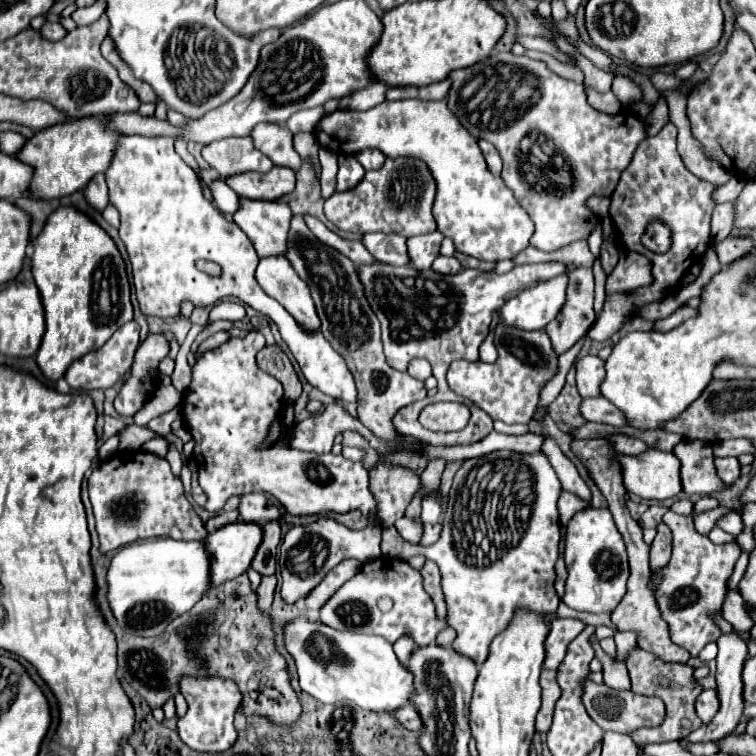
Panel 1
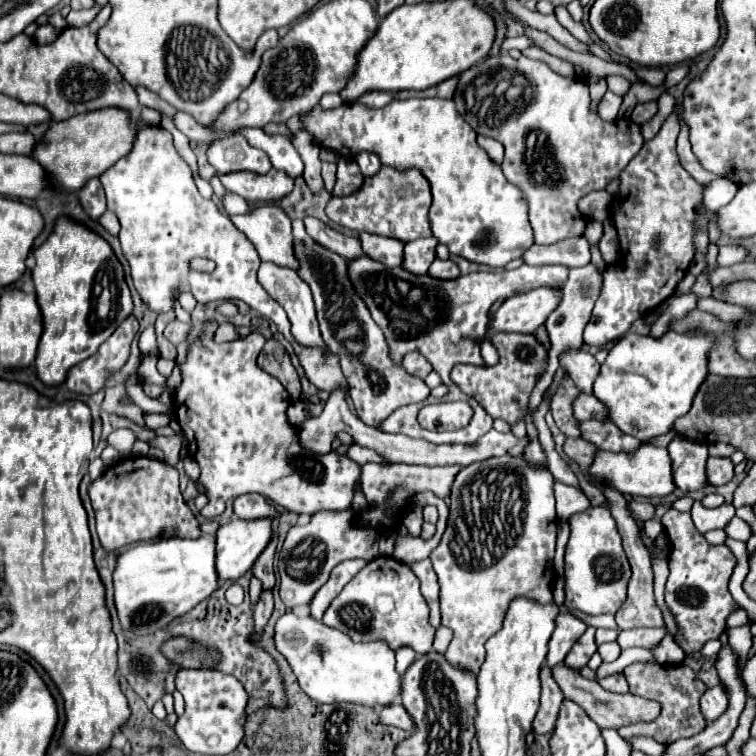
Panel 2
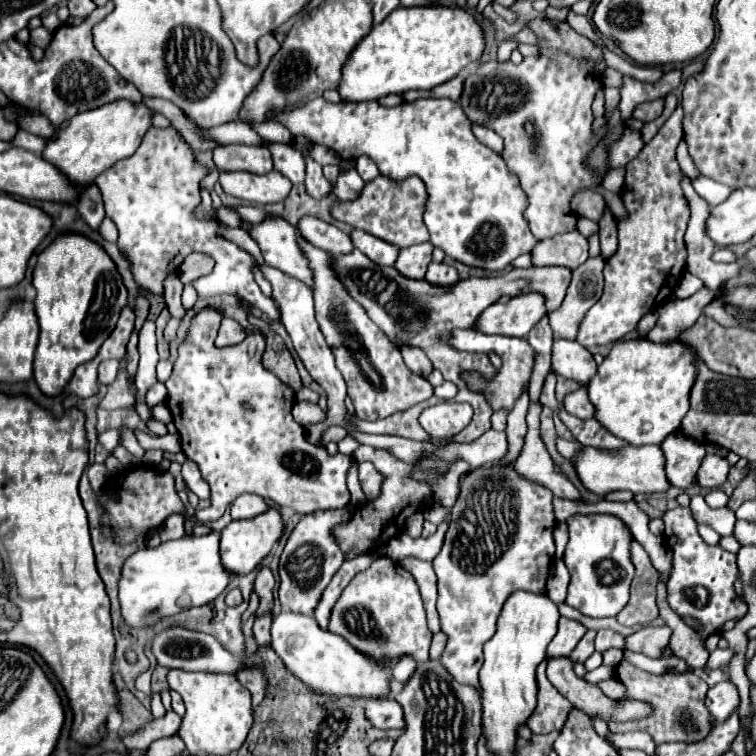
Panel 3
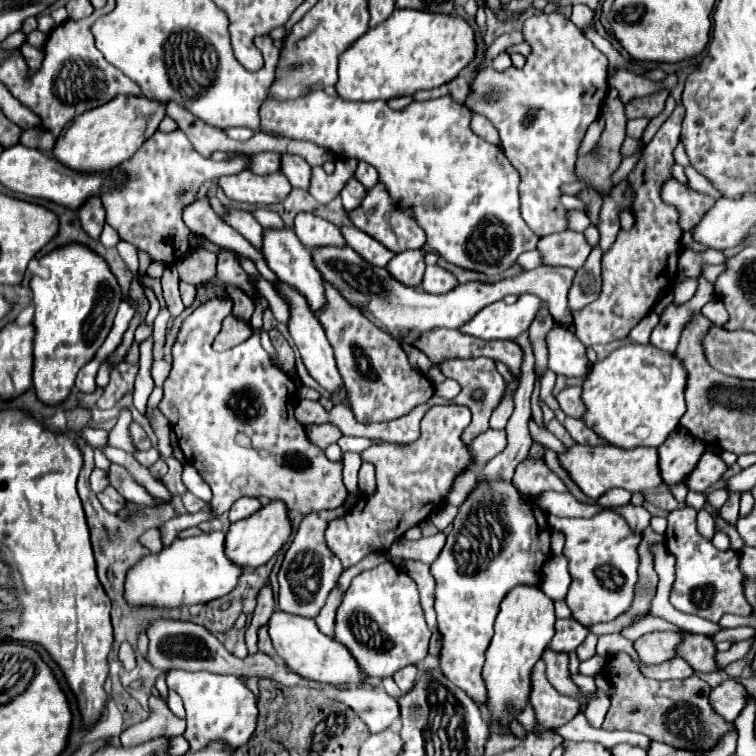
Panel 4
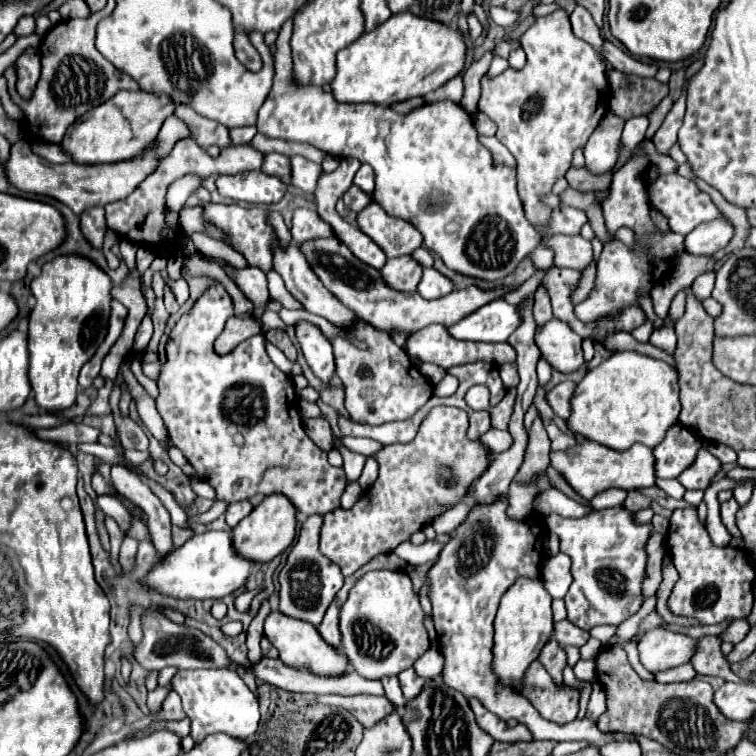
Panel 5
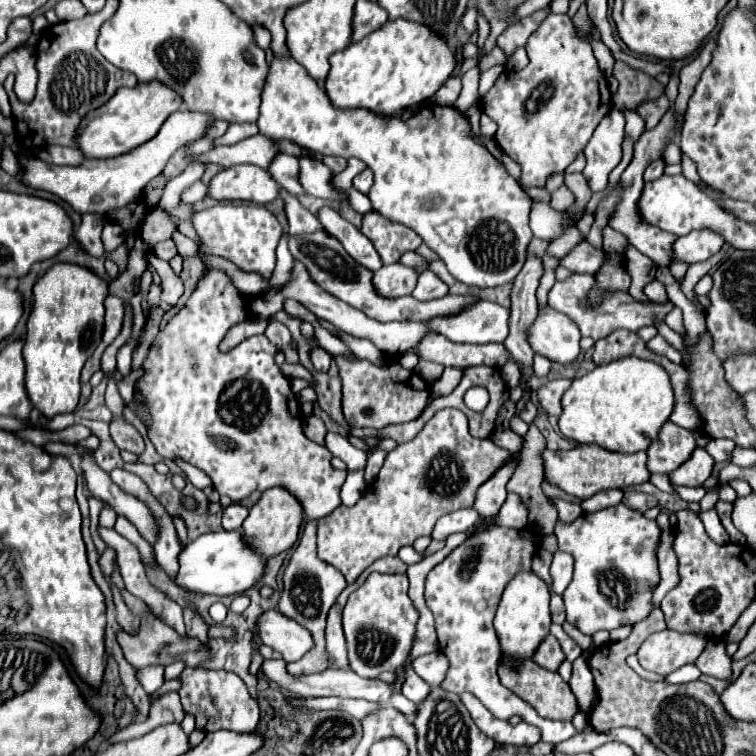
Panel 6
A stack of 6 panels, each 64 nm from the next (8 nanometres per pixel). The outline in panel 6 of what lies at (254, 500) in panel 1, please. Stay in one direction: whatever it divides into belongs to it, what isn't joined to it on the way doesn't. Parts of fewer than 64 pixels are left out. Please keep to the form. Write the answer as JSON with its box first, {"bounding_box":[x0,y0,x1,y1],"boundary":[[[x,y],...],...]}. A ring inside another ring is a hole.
{"bounding_box":[222,504,248,530],"boundary":[[[230,504],[224,512],[222,512],[222,528],[224,530],[238,530],[244,522],[244,518],[248,516],[248,510],[240,504]]]}

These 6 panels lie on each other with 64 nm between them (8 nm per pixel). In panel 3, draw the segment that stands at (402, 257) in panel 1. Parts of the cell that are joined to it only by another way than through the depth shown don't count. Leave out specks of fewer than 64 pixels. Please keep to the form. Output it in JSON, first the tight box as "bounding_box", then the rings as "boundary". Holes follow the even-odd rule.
{"bounding_box":[350,230,400,266],"boundary":[[[352,230],[350,240],[352,240],[354,248],[364,252],[372,262],[384,264],[384,266],[392,266],[398,258],[398,252],[400,252],[396,246],[392,246],[384,240],[378,240],[372,234],[362,232],[362,230]]]}

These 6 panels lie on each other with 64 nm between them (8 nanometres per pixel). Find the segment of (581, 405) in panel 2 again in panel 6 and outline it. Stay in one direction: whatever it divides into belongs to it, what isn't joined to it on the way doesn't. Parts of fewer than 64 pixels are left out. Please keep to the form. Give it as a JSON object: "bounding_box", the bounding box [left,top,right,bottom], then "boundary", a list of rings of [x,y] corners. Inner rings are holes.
{"bounding_box":[536,378,570,416],"boundary":[[[560,378],[560,380],[550,380],[544,386],[540,386],[536,390],[538,394],[538,402],[540,406],[550,414],[550,416],[560,416],[560,398],[564,394],[564,390],[570,386],[568,378]]]}

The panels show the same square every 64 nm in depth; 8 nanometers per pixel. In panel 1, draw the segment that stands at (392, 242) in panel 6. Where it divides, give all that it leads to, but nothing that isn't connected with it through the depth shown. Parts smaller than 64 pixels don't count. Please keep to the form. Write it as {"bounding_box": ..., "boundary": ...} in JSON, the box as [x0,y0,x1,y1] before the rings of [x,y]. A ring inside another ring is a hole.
{"bounding_box":[324,158,436,238],"boundary":[[[396,158],[386,160],[380,170],[366,172],[356,188],[334,192],[324,204],[324,214],[334,226],[344,232],[384,232],[412,238],[436,230],[436,222],[432,216],[434,194],[436,182],[422,160]]]}

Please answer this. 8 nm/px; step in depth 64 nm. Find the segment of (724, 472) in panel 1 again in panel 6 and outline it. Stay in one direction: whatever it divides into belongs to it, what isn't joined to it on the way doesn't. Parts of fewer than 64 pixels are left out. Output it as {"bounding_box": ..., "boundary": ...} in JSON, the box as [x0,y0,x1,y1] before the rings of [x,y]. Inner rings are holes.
{"bounding_box":[668,448,714,488],"boundary":[[[696,448],[692,456],[684,464],[680,464],[680,468],[676,468],[676,472],[668,474],[668,478],[672,484],[696,488],[704,484],[704,480],[712,474],[712,470],[714,470],[712,456],[706,450]]]}

